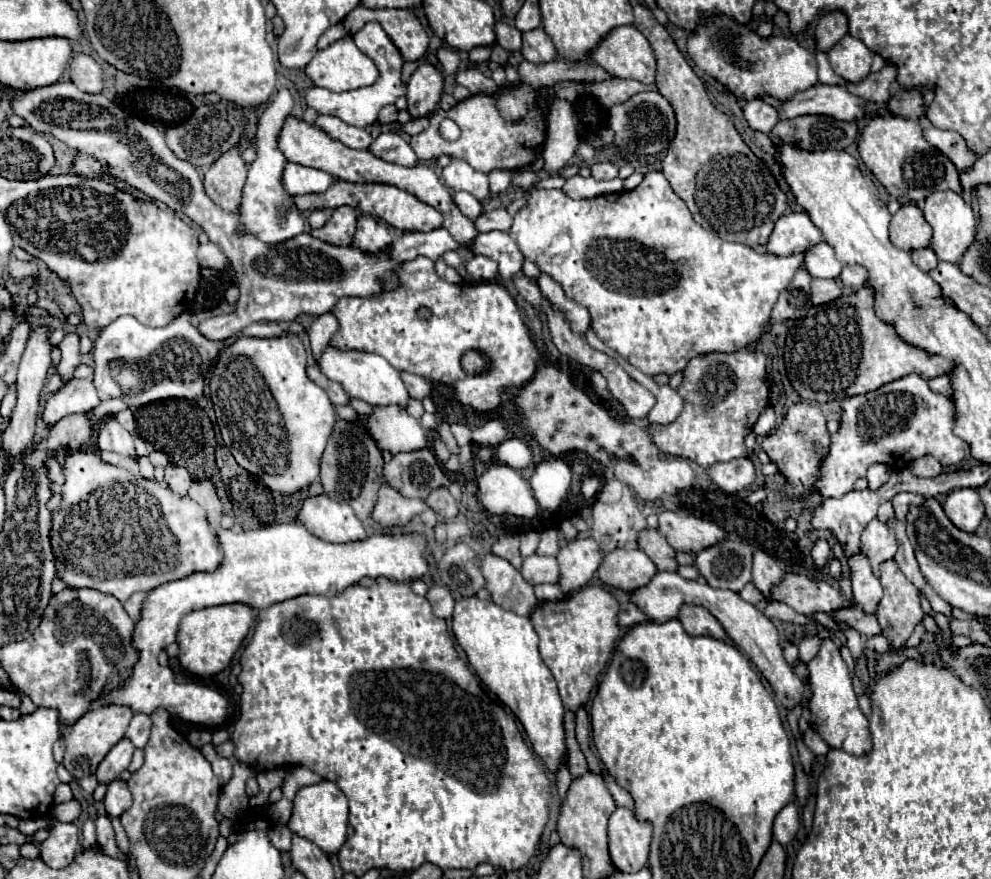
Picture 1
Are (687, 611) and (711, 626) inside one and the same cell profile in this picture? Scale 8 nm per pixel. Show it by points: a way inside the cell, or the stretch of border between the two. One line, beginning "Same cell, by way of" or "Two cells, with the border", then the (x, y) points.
Same cell, by way of (712, 625)

